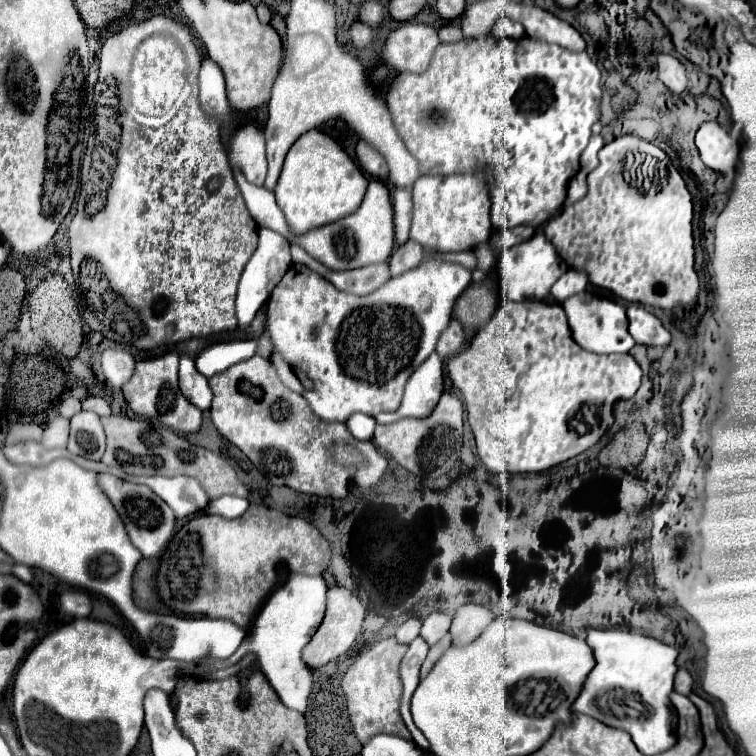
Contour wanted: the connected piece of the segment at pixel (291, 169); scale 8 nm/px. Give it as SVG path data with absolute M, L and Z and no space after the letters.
M310 130L290 148L274 194L290 224L290 230L294 234L304 234L316 226L324 226L354 214L364 198L366 186L366 176L358 170L342 146L324 132Z

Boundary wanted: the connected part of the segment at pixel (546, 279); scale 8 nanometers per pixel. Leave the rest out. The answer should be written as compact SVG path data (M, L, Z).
M536 232L530 240L520 242L518 246L512 246L500 254L500 274L504 280L504 296L508 300L544 300L550 294L550 286L558 280L558 276L562 276L562 260L550 240L542 232Z

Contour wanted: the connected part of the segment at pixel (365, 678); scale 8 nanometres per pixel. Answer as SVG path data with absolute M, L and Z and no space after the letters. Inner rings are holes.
M386 638L376 642L372 648L368 648L364 654L356 658L356 662L346 670L340 686L346 696L346 710L348 718L352 722L356 738L364 744L376 734L396 734L406 740L412 740L408 728L404 726L398 706L400 706L400 694L402 694L402 682L398 676L398 664L402 660L402 654L406 654L408 646L398 644L396 638Z

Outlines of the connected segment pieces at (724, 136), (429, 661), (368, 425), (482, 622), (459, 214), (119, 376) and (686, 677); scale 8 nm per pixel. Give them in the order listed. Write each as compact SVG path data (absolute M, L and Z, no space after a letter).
M704 122L696 132L696 146L702 154L702 162L716 170L728 172L738 158L738 144L718 122Z
M444 636L438 644L434 644L434 646L428 650L428 656L426 656L426 660L424 660L424 664L422 664L422 670L420 670L420 676L422 676L422 678L432 670L432 666L438 662L438 658L440 658L448 648L450 648L450 636Z
M352 414L346 420L346 428L350 430L350 434L356 440L372 440L374 426L376 426L376 420L372 416L368 416L368 414Z
M464 604L456 610L454 618L452 618L452 626L450 626L450 636L452 636L452 644L454 646L466 646L470 644L474 638L478 638L478 634L482 634L482 630L494 620L494 614L488 606L482 604Z
M482 174L420 176L412 190L412 240L438 252L472 250L492 236L490 198Z
M120 344L102 350L102 372L112 388L120 390L122 384L130 380L130 374L134 374L134 364L134 356L128 352L128 348Z
M678 668L676 676L674 676L674 690L688 696L692 692L692 676L688 674L686 668Z

